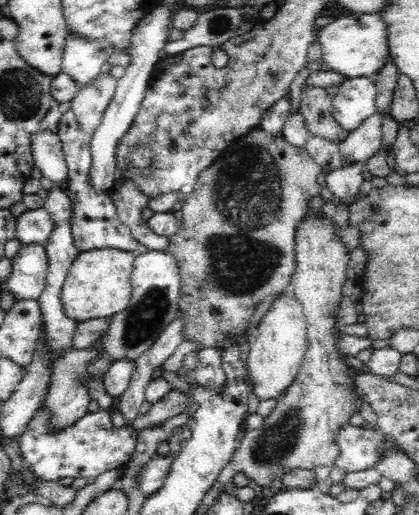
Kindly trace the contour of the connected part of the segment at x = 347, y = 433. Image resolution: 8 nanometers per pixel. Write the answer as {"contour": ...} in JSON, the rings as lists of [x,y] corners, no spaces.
{"contour":[[[349,423],[339,429],[339,433],[335,435],[335,444],[339,446],[339,457],[333,465],[346,473],[375,467],[383,451],[389,447],[396,447],[398,451],[402,451],[395,439],[383,430],[369,430]]]}

